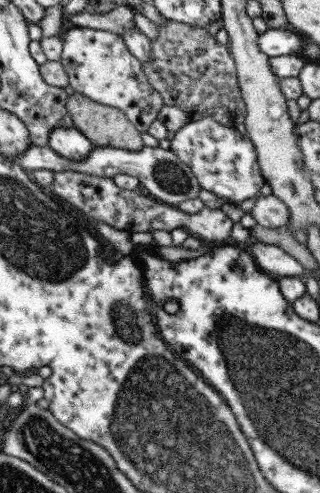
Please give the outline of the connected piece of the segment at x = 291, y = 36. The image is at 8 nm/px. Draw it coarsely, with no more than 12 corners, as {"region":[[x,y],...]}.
{"region":[[294,29],[258,35],[268,57],[301,54],[304,37]]}

